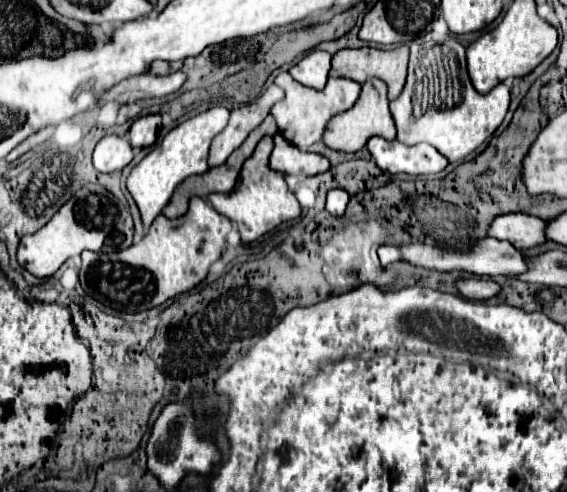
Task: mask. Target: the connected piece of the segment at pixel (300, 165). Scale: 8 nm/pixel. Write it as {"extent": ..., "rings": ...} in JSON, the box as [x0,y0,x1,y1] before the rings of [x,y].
{"extent":[271,133,331,175],"rings":[[[279,133],[275,135],[275,147],[271,153],[271,169],[285,175],[317,175],[331,167],[331,163],[317,153],[299,151],[295,145],[285,141]]]}

